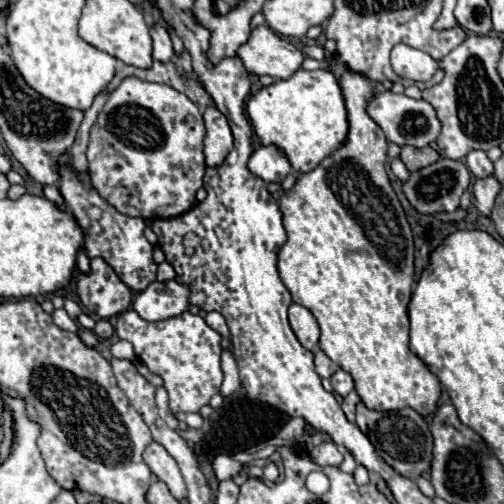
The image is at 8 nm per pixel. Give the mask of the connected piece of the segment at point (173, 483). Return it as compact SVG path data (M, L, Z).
M152 441L148 445L148 449L144 451L144 463L150 467L150 471L168 485L170 493L176 497L176 499L184 499L186 497L186 487L184 487L184 479L180 475L180 469L176 465L176 461L168 455L168 451Z

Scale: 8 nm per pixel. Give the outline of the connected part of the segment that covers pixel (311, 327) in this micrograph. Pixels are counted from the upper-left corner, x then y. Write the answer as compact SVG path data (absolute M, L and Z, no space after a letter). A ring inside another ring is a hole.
M292 303L290 309L288 309L288 319L290 319L292 331L296 333L298 341L300 341L306 349L316 351L316 347L318 347L318 337L320 337L320 327L318 327L316 317L314 317L306 307Z

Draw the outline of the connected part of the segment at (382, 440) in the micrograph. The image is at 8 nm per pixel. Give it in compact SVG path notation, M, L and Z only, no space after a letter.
M364 403L356 405L356 425L360 427L360 431L372 441L372 445L376 447L376 453L390 463L400 475L416 481L422 473L426 473L430 469L432 463L432 433L428 423L424 421L424 417L420 413L416 413L410 407L404 407L400 411L388 411L388 413L380 413L380 411L370 411Z

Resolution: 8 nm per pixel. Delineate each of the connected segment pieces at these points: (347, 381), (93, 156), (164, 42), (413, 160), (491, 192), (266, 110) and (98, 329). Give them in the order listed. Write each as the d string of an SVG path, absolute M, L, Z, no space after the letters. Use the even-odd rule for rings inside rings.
M342 369L330 377L330 383L332 383L334 391L340 393L342 397L346 397L350 391L354 391L354 379L352 379L352 375L346 373L346 371L342 371Z
M126 77L110 95L100 111L88 143L88 175L92 179L94 189L112 205L116 211L142 217L142 219L158 219L158 217L176 217L186 213L196 203L196 191L202 187L204 177L204 121L198 107L180 91L158 85L150 81L142 81L136 77Z
M154 23L150 27L150 37L152 37L152 43L154 43L154 53L152 53L154 59L170 61L172 55L174 55L174 49L172 49L172 41L170 41L166 27L162 27L160 23Z
M402 147L402 153L400 153L400 159L402 159L402 163L406 165L406 169L410 173L414 173L416 169L422 169L422 167L432 165L438 157L440 157L438 151L432 149L432 147L422 147L422 149Z
M486 177L486 179L476 179L472 195L474 195L474 207L478 211L478 215L482 217L490 217L494 199L500 191L500 183L494 177Z
M298 69L290 79L262 87L246 101L246 113L262 145L276 145L296 173L308 173L338 149L348 133L346 107L340 85L328 69Z
M100 319L96 322L94 333L96 333L100 339L110 339L110 337L114 335L114 327L110 325L110 321Z

